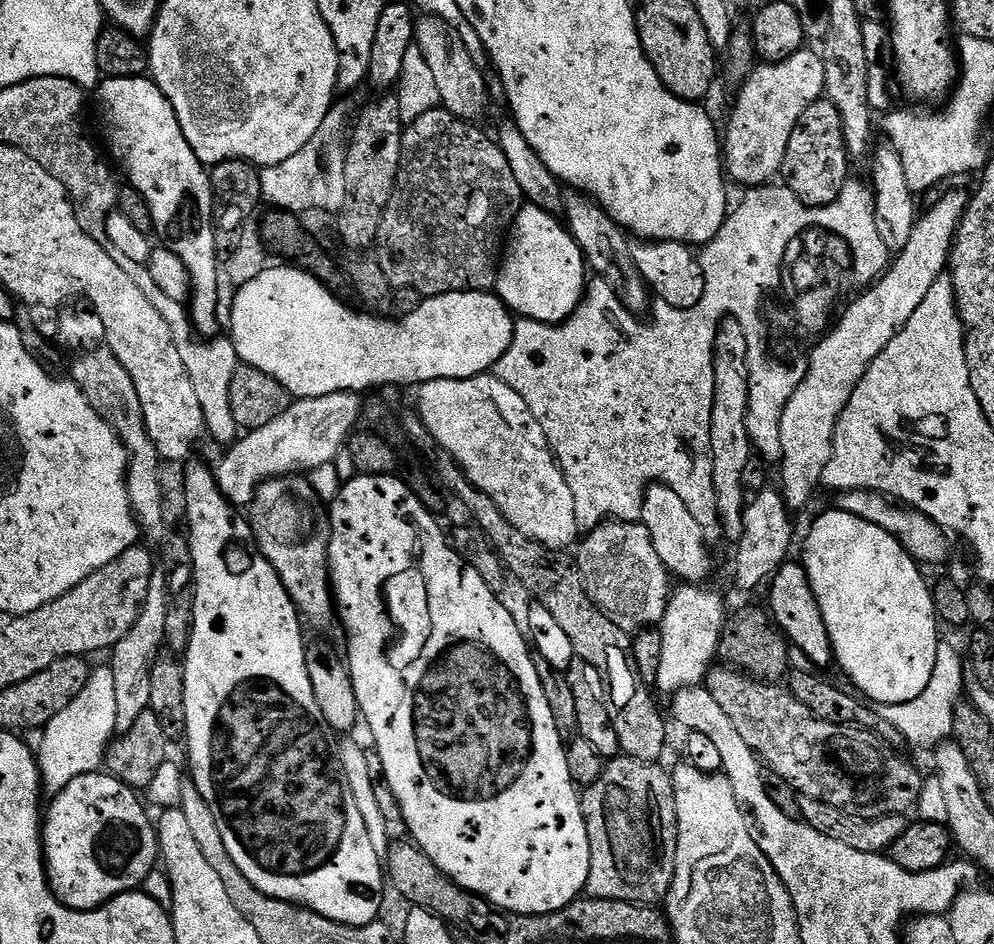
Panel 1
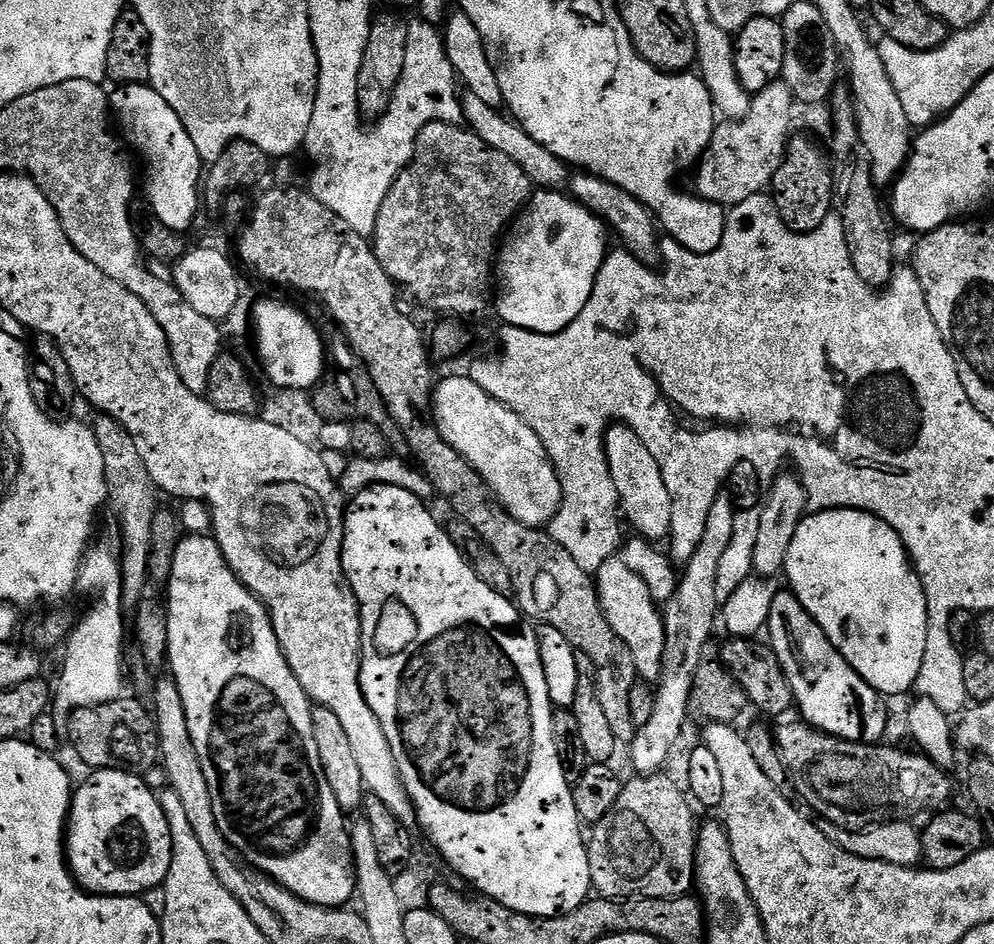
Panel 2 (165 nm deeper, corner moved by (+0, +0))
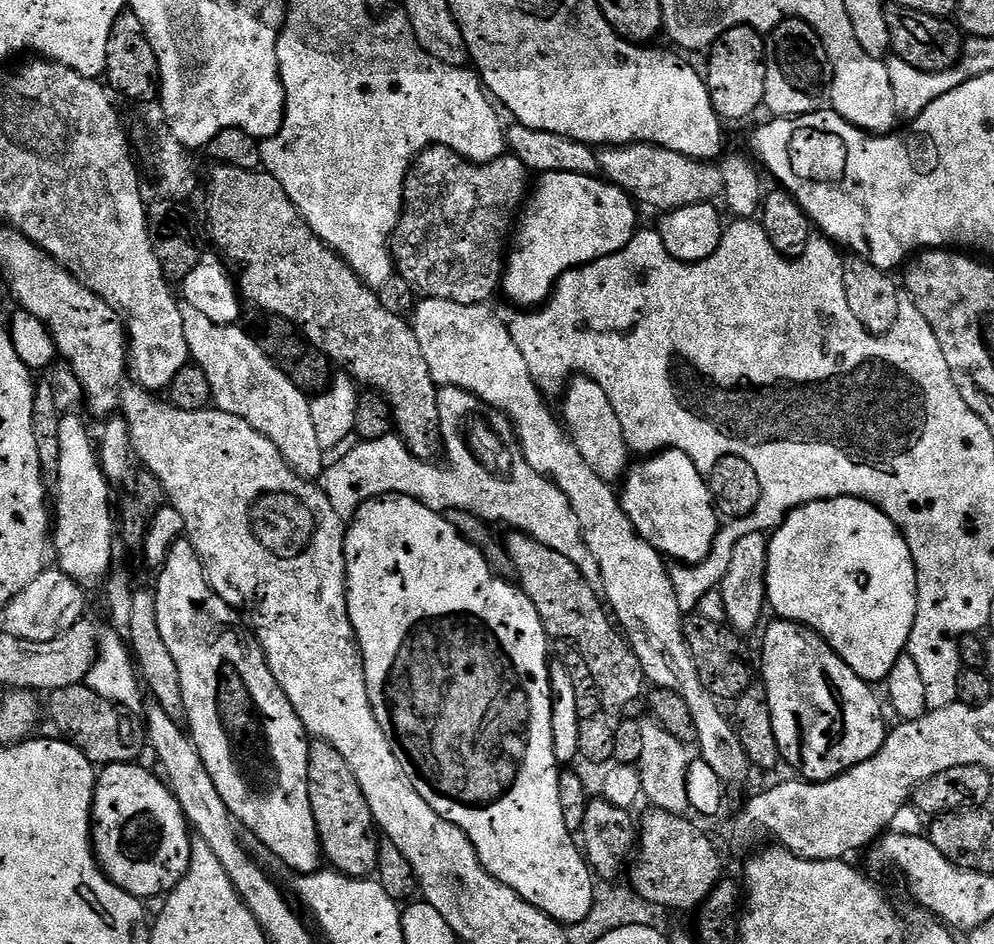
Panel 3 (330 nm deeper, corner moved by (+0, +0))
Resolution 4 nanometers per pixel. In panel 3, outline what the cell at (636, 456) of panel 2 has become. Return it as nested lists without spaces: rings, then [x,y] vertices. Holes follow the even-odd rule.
[[[580,374],[567,389],[567,396],[568,409],[565,410],[564,416],[562,412],[562,420],[574,446],[578,446],[582,458],[586,458],[586,463],[594,470],[594,474],[598,474],[598,478],[609,482],[623,481],[630,467],[630,440],[626,435],[625,421],[621,420],[616,412],[616,407],[610,402],[606,390],[602,390],[596,380],[590,380]]]

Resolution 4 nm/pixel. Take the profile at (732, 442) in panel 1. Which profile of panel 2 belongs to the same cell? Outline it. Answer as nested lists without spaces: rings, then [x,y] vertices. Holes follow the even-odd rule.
[[[728,494],[714,498],[714,506],[710,506],[710,514],[706,518],[706,530],[702,534],[702,542],[698,550],[683,565],[676,592],[663,607],[664,629],[666,630],[666,650],[662,658],[662,674],[655,687],[656,705],[654,714],[646,726],[636,729],[636,737],[632,739],[632,764],[640,774],[656,774],[668,760],[684,723],[690,717],[692,702],[692,683],[698,666],[706,659],[704,647],[712,636],[712,627],[718,624],[718,603],[715,596],[715,582],[718,578],[718,562],[730,546],[730,538],[734,538],[734,518],[737,507]]]

